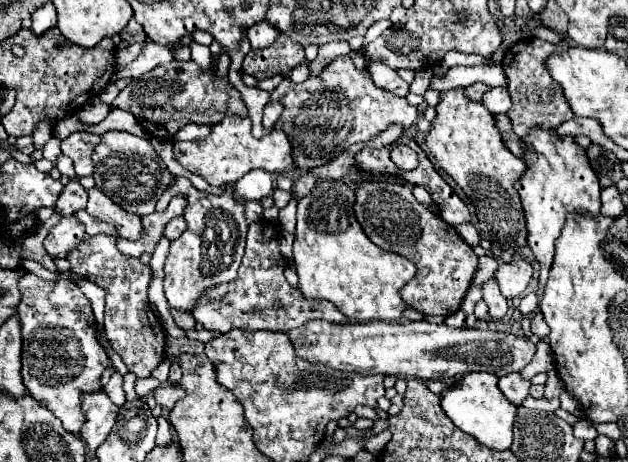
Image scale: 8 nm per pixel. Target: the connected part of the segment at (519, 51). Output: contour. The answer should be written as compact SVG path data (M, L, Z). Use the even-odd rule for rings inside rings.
M523 39L523 41L515 43L511 49L507 49L501 65L507 75L507 89L509 89L511 103L513 103L513 107L509 109L507 115L513 123L513 131L517 137L527 137L529 129L535 129L535 127L555 129L557 125L561 125L563 121L573 117L573 111L569 107L569 101L563 95L561 85L557 81L553 81L547 65L545 65L549 55L553 55L561 49L569 49L569 43L565 41L561 45L553 45L543 39Z

